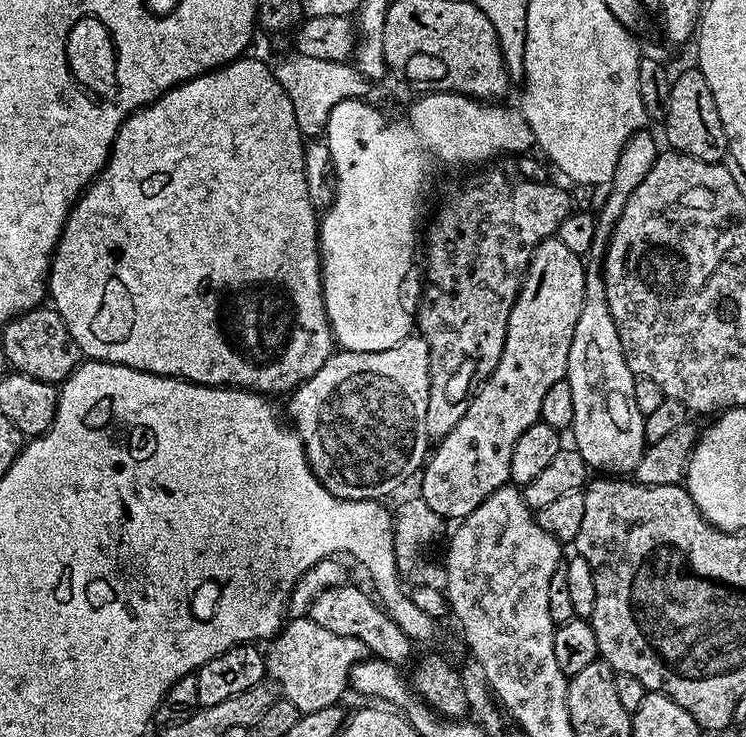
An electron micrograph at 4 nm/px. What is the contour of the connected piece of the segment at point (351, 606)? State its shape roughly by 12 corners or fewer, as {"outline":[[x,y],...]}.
{"outline":[[355,582],[312,600],[307,619],[404,666],[414,642]]}

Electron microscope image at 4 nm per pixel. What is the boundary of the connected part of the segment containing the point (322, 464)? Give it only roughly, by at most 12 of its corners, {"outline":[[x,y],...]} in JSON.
{"outline":[[430,350],[333,351],[287,397],[312,473],[378,500],[430,452]]}

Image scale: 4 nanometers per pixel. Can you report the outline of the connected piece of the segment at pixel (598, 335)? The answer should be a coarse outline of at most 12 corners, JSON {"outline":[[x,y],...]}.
{"outline":[[648,130],[599,205],[567,379],[589,469],[635,473],[646,447],[601,261],[658,155]]}

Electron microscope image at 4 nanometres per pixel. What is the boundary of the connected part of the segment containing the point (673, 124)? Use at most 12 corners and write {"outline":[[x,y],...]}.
{"outline":[[699,67],[675,73],[667,147],[718,164],[726,130]]}

